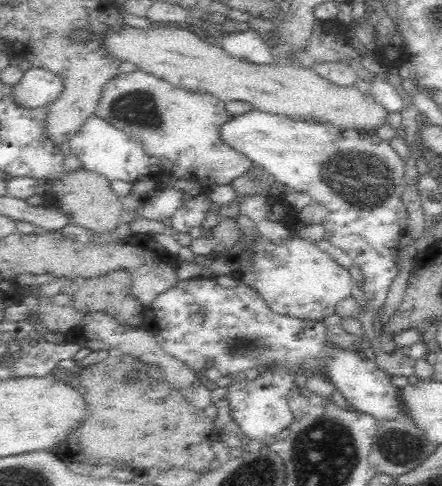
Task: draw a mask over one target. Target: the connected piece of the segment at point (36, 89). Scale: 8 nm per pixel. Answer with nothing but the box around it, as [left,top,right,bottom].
[16,66,66,107]

